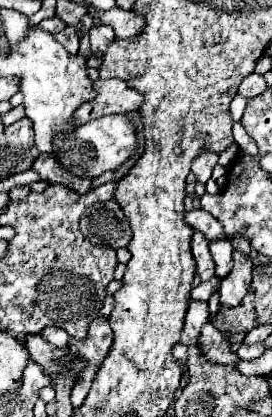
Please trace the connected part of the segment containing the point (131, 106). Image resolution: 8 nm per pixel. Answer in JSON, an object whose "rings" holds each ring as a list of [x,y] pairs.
{"rings":[[[112,78],[112,80],[96,80],[92,82],[96,96],[88,102],[82,102],[74,110],[74,126],[86,124],[92,118],[100,118],[106,114],[124,114],[134,112],[142,104],[142,96],[128,88],[126,82]]]}

